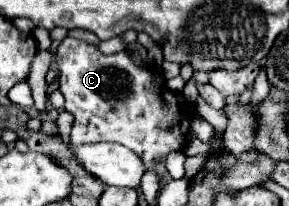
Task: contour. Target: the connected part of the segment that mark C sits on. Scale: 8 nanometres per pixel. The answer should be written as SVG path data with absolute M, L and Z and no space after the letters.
M65 37L57 47L57 67L65 111L75 117L71 143L121 143L139 155L147 171L153 169L163 179L167 175L165 159L171 151L183 151L191 135L211 135L212 139L213 127L195 117L185 97L171 91L165 81L161 83L149 67L133 63L127 51L105 55L95 45Z

